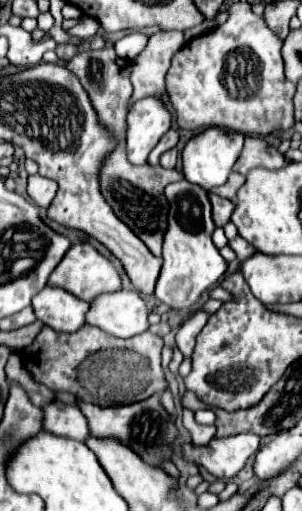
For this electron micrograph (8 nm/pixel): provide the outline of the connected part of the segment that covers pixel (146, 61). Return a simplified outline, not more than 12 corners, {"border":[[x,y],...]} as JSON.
{"border":[[179,31],[149,37],[133,59],[133,95],[163,99],[173,55],[185,45]]}

